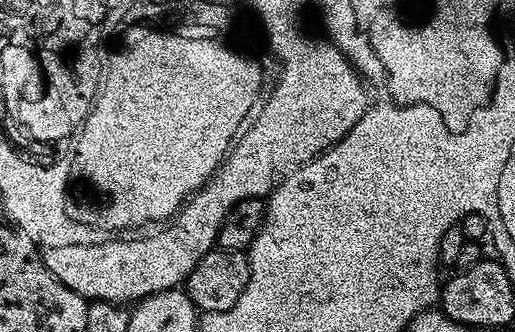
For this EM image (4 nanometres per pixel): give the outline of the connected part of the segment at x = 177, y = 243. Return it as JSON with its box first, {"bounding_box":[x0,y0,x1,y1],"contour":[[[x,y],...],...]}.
{"bounding_box":[42,32,368,306],"contour":[[[270,32],[265,43],[270,48],[271,54],[278,59],[278,81],[275,82],[270,97],[266,101],[265,99],[261,101],[256,115],[249,121],[245,131],[234,140],[225,160],[211,174],[206,184],[174,213],[162,235],[154,237],[146,234],[143,240],[110,238],[107,239],[110,240],[107,244],[95,242],[92,245],[68,245],[45,249],[42,252],[44,266],[48,266],[52,275],[60,282],[64,282],[64,286],[80,294],[87,302],[103,300],[109,304],[130,306],[145,296],[185,285],[192,270],[196,270],[200,258],[215,251],[218,232],[222,229],[228,214],[240,201],[269,197],[275,186],[282,183],[290,173],[297,172],[311,160],[318,159],[333,144],[343,140],[352,130],[352,126],[360,122],[368,107],[367,85],[354,71],[354,65],[335,44],[330,43],[329,39],[319,35],[314,40],[306,40],[302,32]]]}

